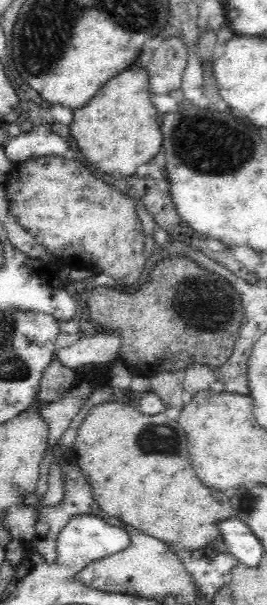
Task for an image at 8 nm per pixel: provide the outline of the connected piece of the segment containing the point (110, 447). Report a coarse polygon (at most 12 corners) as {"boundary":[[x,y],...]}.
{"boundary":[[96,405],[73,450],[102,512],[185,550],[234,516],[185,431]]}

